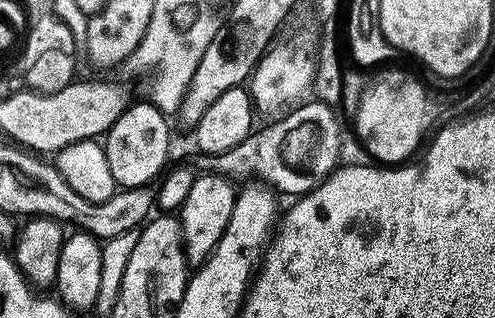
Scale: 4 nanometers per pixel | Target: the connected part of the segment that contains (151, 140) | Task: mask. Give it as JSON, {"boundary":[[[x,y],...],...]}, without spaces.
{"boundary":[[[133,101],[126,107],[119,121],[115,121],[115,125],[111,125],[111,129],[105,132],[103,146],[107,164],[118,188],[148,186],[166,170],[165,162],[169,159],[168,121],[167,115],[153,103]]]}

